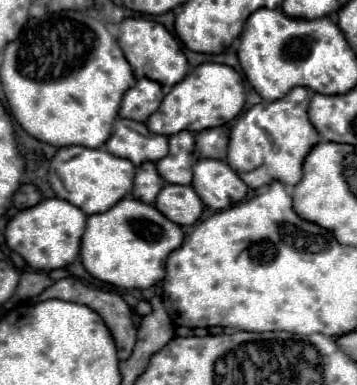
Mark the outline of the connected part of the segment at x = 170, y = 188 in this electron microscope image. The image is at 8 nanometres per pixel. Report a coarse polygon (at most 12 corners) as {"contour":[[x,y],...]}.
{"contour":[[166,184],[154,206],[180,226],[194,224],[202,202],[192,186]]}

